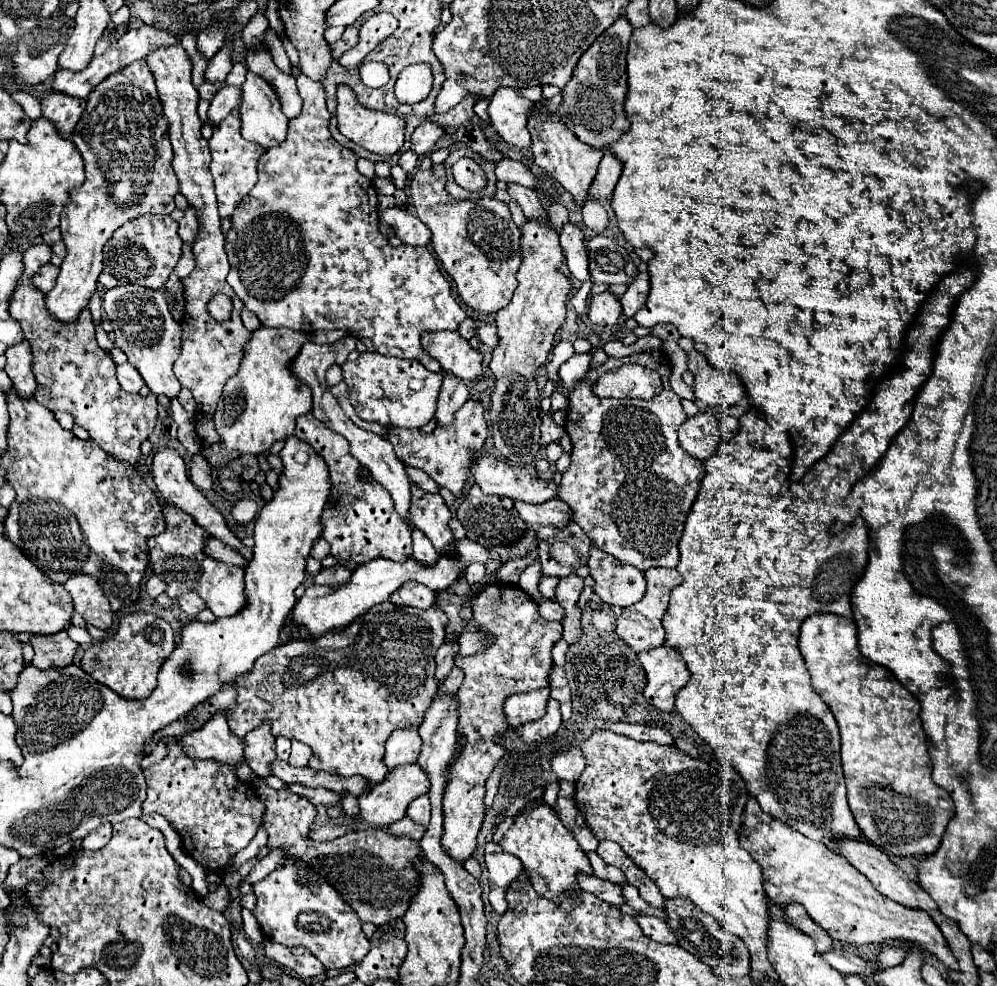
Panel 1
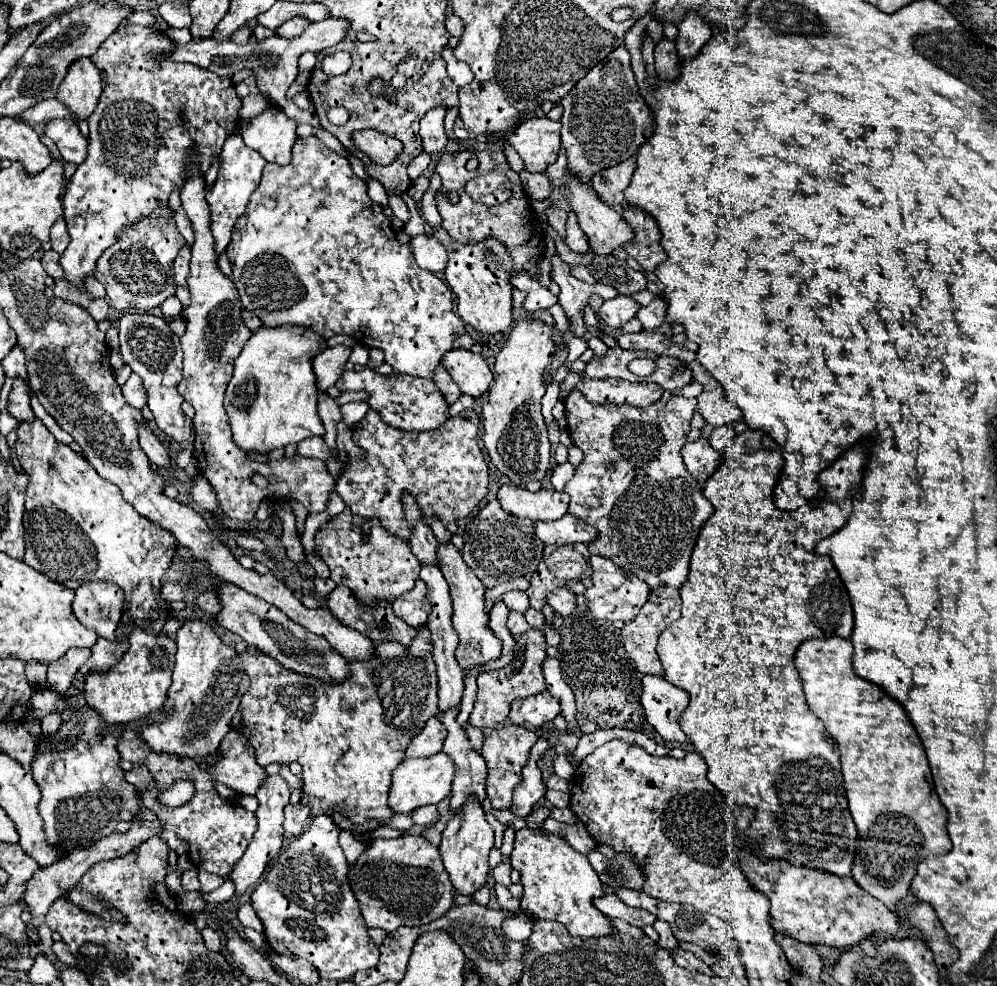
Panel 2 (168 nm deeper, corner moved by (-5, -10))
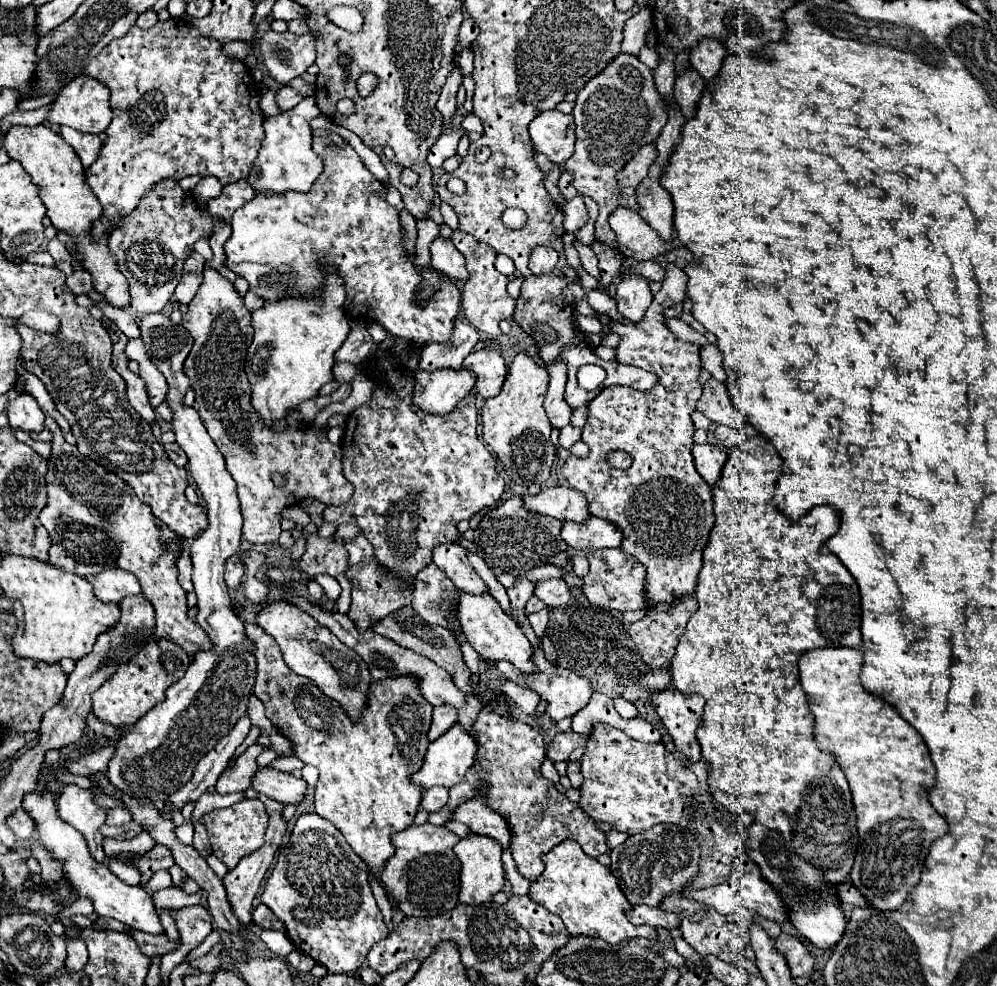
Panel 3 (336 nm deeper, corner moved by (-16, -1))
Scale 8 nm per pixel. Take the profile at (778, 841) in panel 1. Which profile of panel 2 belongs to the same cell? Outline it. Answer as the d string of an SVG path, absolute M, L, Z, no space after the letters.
M743 848L737 856L737 864L749 884L765 894L771 902L771 926L775 932L787 934L799 942L825 944L837 948L849 948L857 940L869 938L873 932L885 932L895 936L901 932L899 916L889 912L881 900L861 892L851 876L833 876L803 866L791 866L783 860L759 860L751 848Z

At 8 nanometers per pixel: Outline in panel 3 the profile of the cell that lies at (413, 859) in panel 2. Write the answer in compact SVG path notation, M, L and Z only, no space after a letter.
M410 825L408 829L392 835L396 853L384 863L380 879L392 905L404 915L434 917L442 915L458 905L460 893L460 861L452 847L458 843L458 835L438 825Z

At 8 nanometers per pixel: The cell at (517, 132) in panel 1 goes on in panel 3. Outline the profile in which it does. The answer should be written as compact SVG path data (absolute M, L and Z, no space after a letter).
M558 109L544 111L530 123L536 153L544 153L554 165L562 165L574 153L574 117Z

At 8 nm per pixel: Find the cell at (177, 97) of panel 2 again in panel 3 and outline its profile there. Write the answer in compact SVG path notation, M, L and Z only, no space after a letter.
M168 19L168 21L158 21L150 29L140 29L140 27L134 25L124 37L110 41L84 67L86 75L92 75L92 77L104 81L110 87L110 93L112 93L110 107L112 107L112 113L114 113L114 117L112 117L112 121L110 121L110 125L106 129L106 141L102 145L102 151L100 151L98 159L92 163L92 167L84 169L86 183L88 183L88 187L92 189L92 193L98 197L98 201L102 205L102 217L96 223L92 223L90 233L88 233L94 241L110 237L110 233L120 225L120 219L136 209L136 203L140 203L140 199L144 197L144 193L152 191L152 187L156 187L156 183L160 183L164 179L176 179L176 181L180 181L186 175L202 175L202 177L214 175L214 177L220 179L222 185L228 185L228 183L234 183L234 181L246 177L248 171L252 169L252 163L254 163L254 159L256 159L256 155L260 151L260 143L264 141L264 131L262 131L264 117L262 117L262 109L260 109L260 91L258 91L258 87L256 87L256 83L254 83L252 75L250 75L250 69L244 63L240 63L238 59L230 59L230 57L222 55L220 47L222 45L216 39L202 37L186 19Z

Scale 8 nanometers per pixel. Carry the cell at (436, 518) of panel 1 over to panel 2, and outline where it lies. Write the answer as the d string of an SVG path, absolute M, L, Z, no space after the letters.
M453 544L439 546L439 568L443 578L449 584L451 600L453 600L453 628L459 634L459 648L457 648L457 662L463 670L497 660L501 656L501 640L489 628L489 614L485 610L485 588L473 570L463 562L461 552Z

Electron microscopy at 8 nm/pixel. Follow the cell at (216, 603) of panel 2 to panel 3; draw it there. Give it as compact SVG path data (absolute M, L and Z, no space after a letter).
M232 555L228 561L226 561L226 571L224 571L224 581L228 585L230 591L236 591L240 585L242 585L242 577L244 577L244 563L240 559L240 555Z

